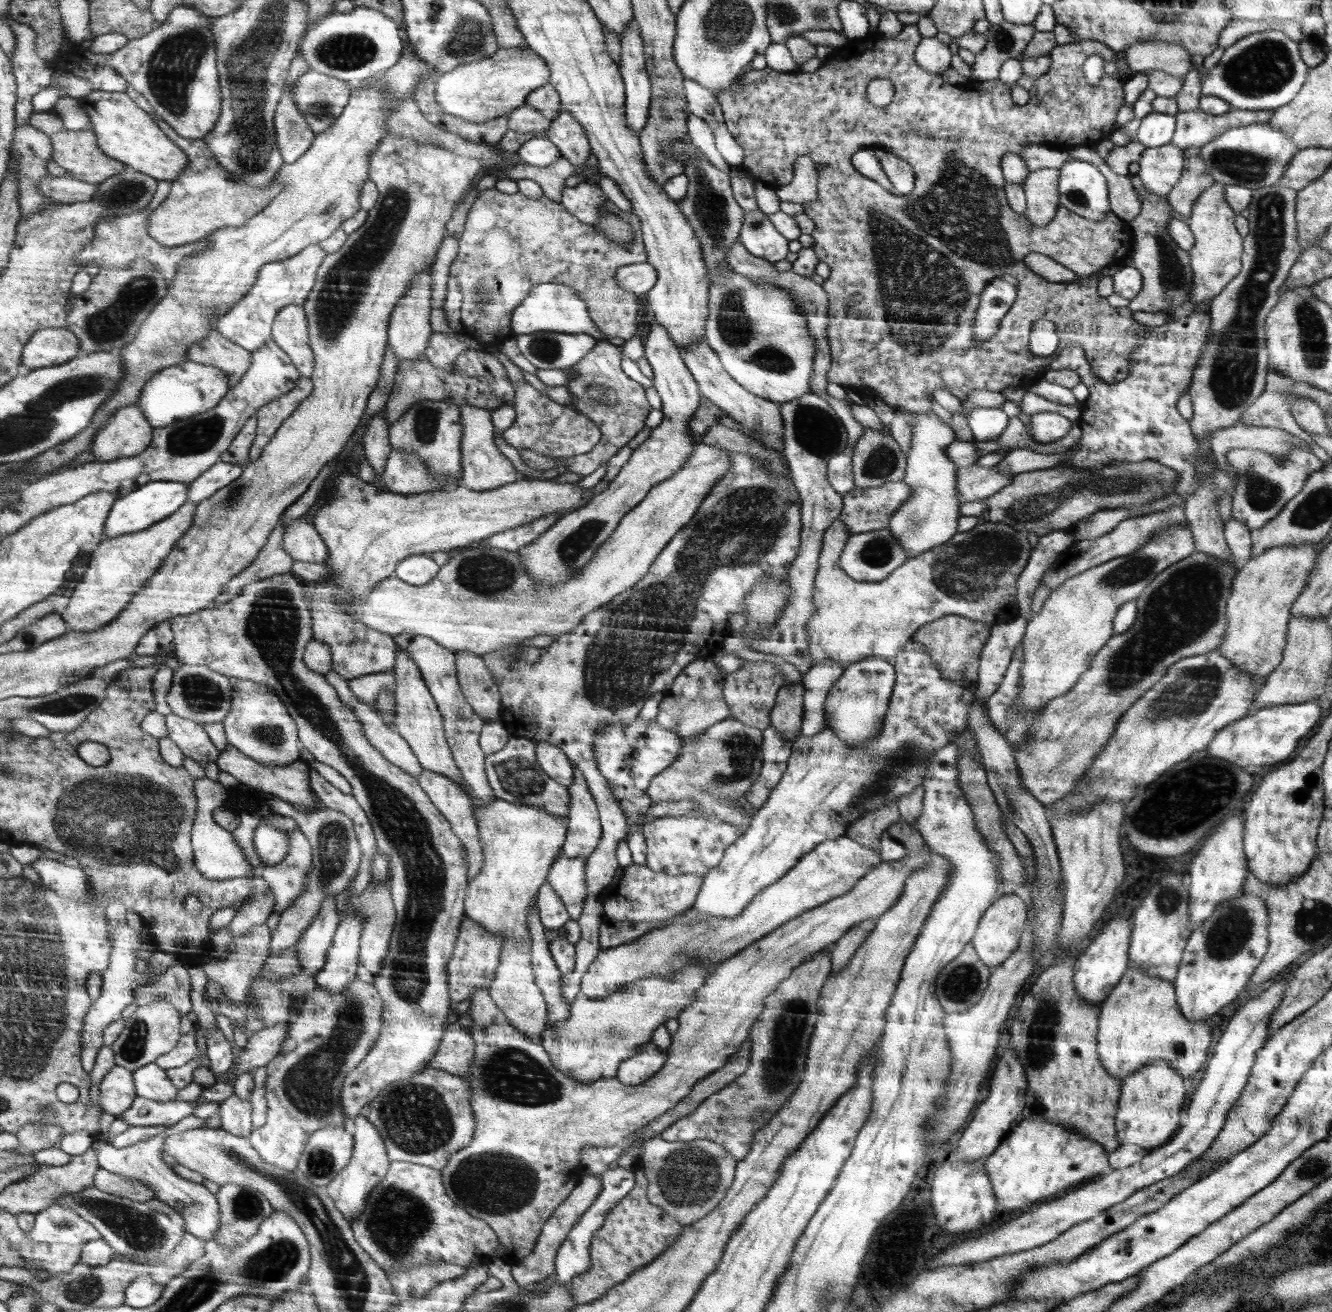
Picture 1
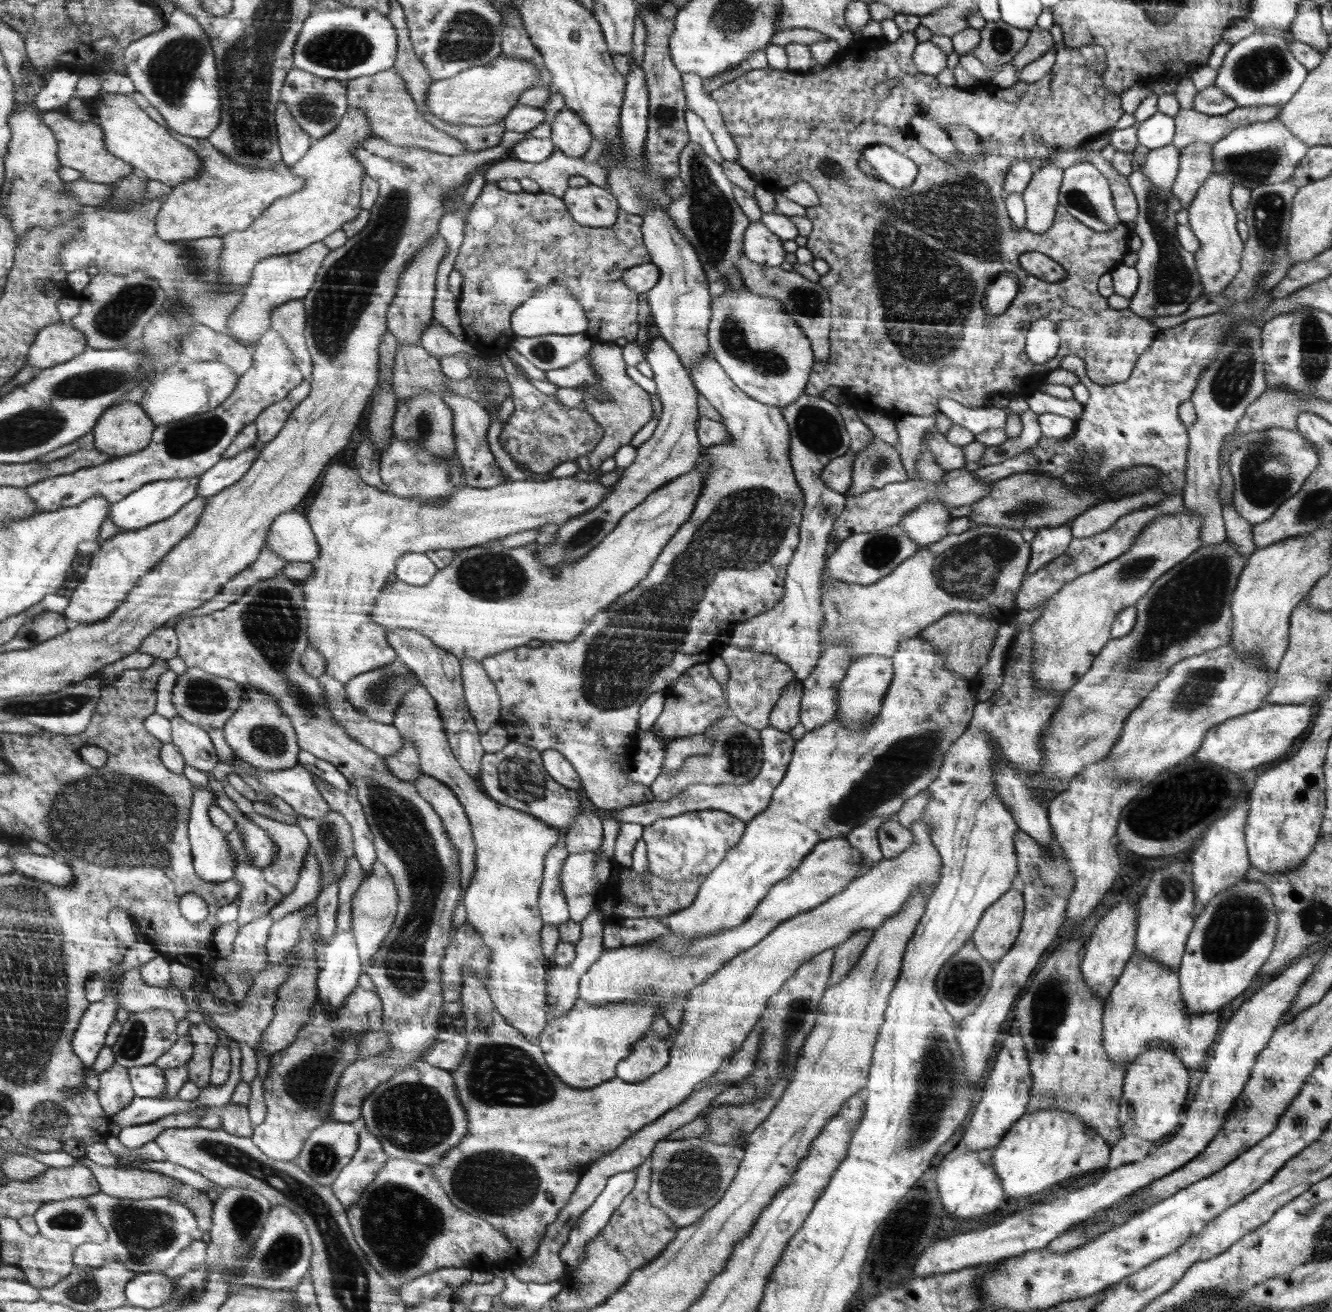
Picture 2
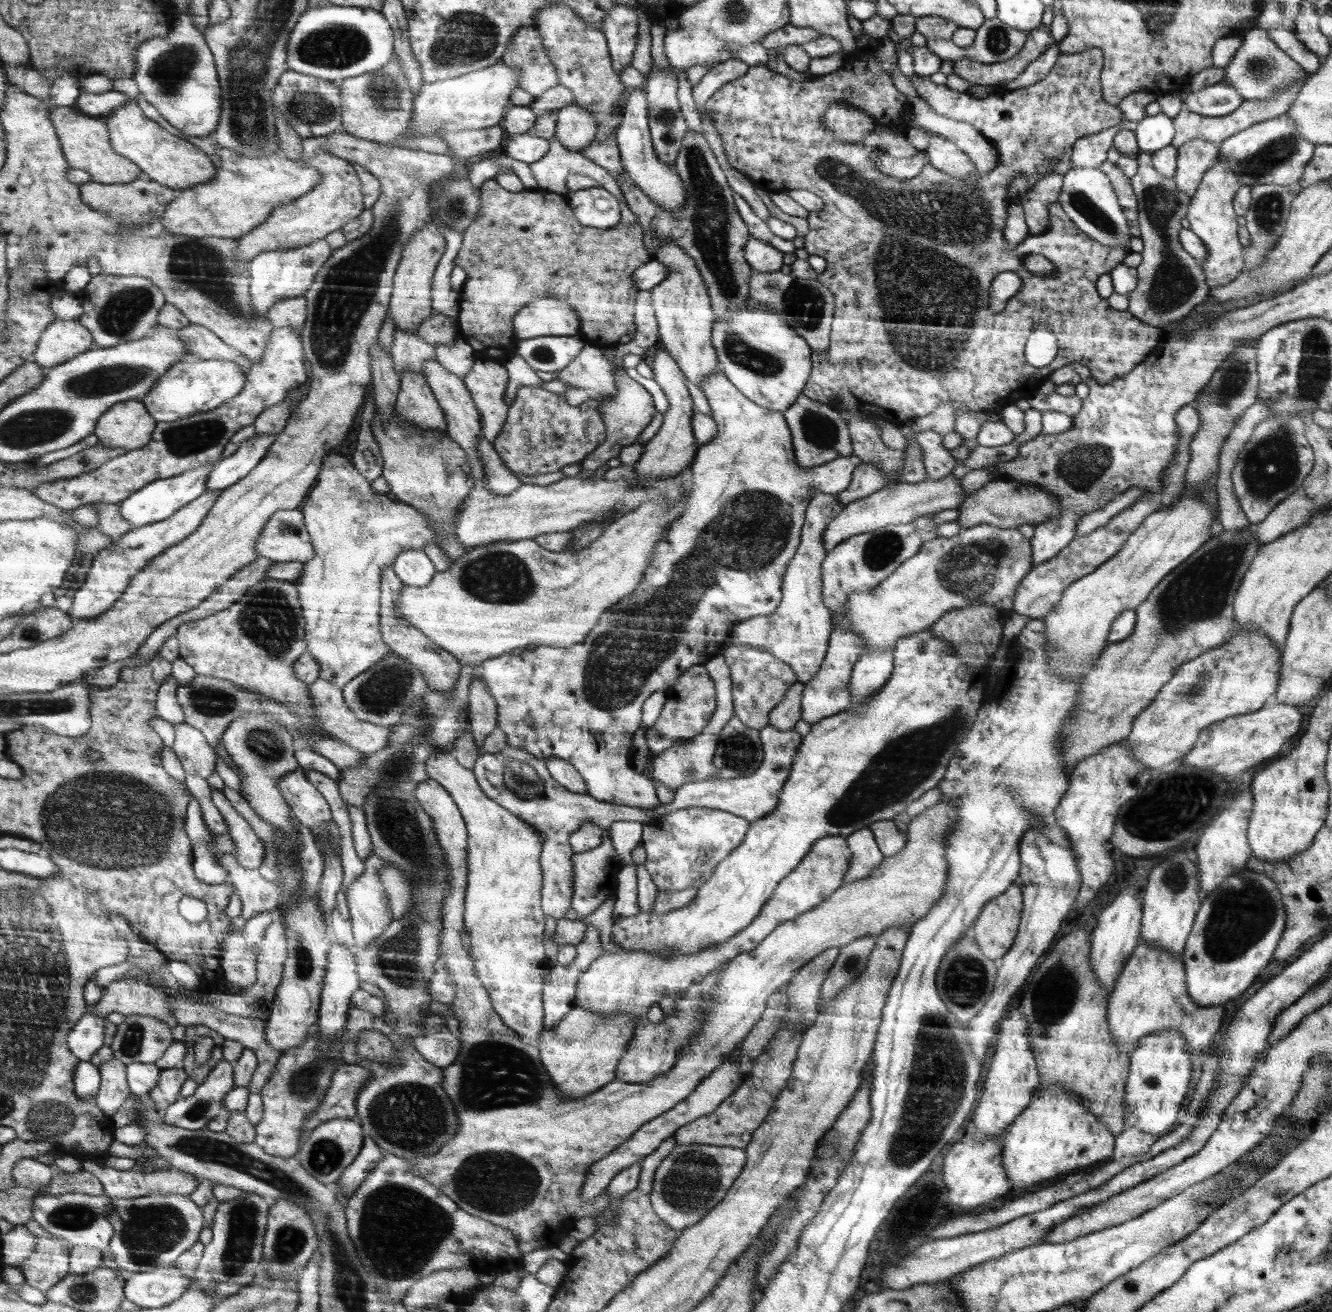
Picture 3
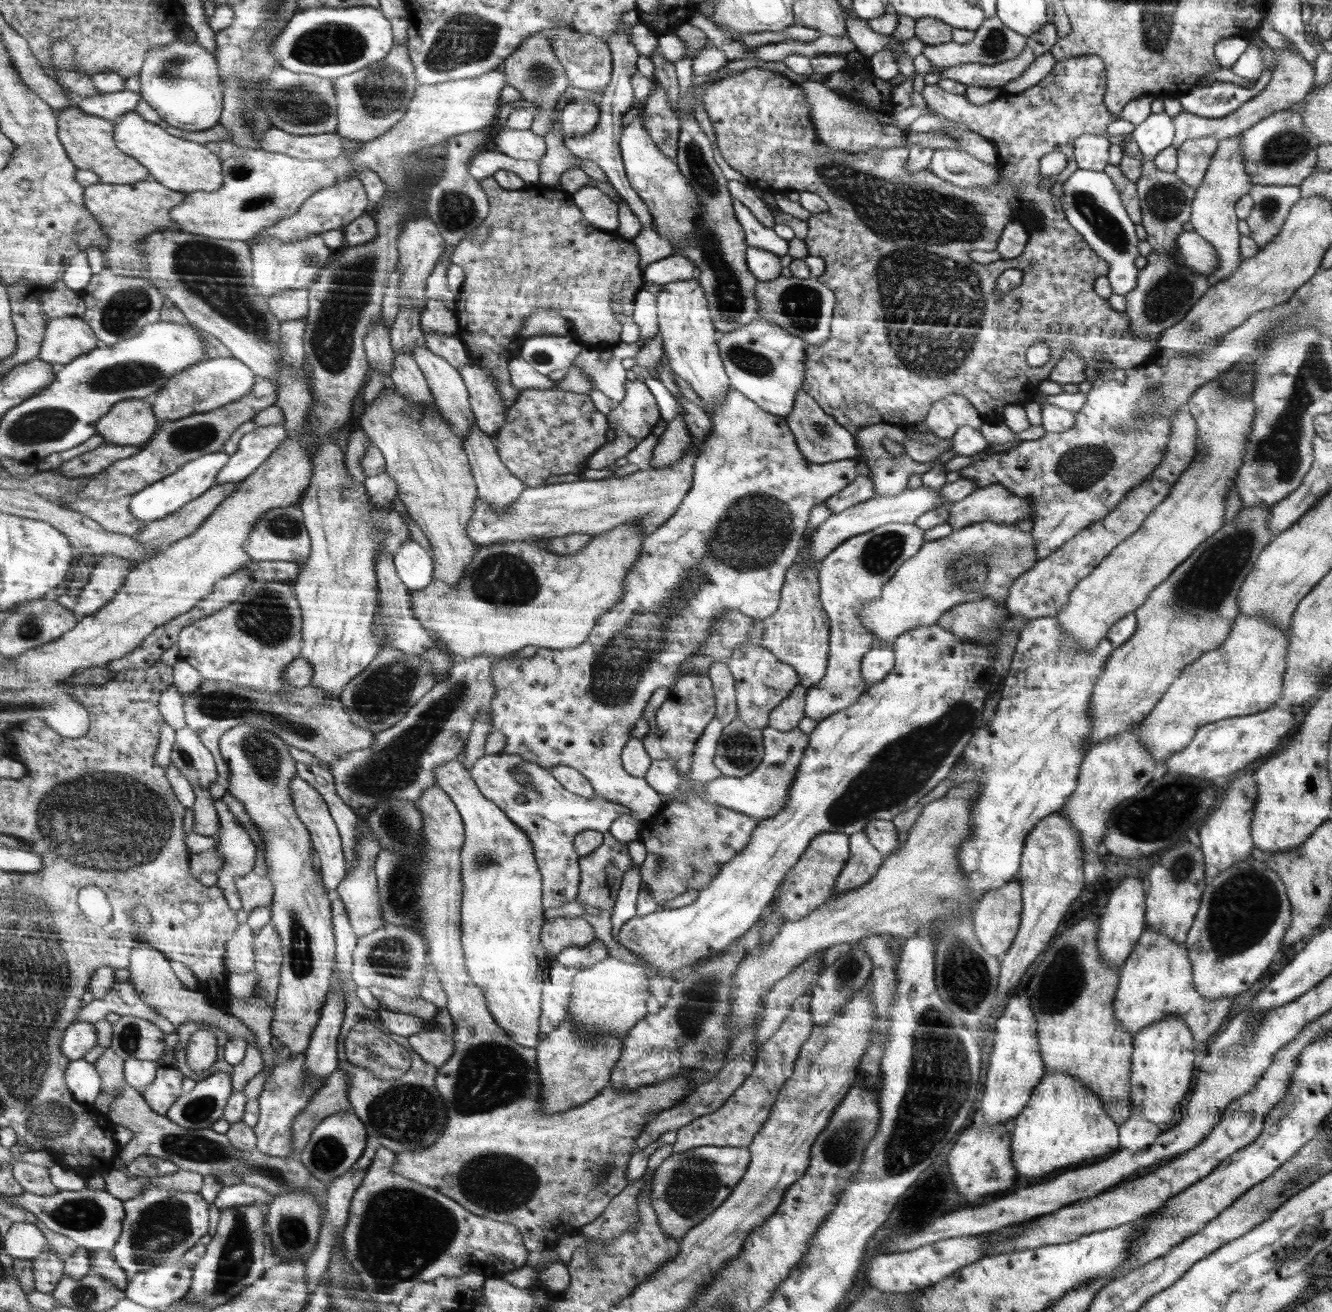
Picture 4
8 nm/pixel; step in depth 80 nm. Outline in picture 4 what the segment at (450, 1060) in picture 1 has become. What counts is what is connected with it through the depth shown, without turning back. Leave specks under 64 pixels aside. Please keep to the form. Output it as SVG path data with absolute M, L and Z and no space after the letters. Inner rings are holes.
M439 1029L418 1031L407 1039L418 1056L438 1068L446 1064L455 1052L454 1037L442 1033Z

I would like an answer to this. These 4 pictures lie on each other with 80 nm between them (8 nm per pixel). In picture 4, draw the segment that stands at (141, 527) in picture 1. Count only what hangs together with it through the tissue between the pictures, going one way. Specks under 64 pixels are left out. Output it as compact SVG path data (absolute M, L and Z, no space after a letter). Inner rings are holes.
M218 451L200 456L192 463L186 463L180 470L165 476L163 480L158 480L151 486L143 488L140 492L133 495L128 510L134 518L149 523L150 521L160 520L166 516L173 515L179 508L186 506L191 500L198 499L204 492L216 485L219 472L227 466L231 455L227 452Z

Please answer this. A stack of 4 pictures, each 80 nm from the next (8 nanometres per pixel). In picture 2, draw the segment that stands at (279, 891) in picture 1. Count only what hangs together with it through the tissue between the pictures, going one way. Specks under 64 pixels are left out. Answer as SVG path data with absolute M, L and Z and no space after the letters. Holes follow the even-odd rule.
M226 782L224 783L224 792L228 799L238 807L239 812L244 816L249 816L251 821L259 826L262 830L266 831L272 840L276 843L279 852L278 856L270 862L269 866L262 867L260 870L263 872L263 877L268 884L275 886L282 894L283 898L294 890L296 881L298 880L300 871L302 870L302 864L304 864L304 858L309 853L310 845L308 837L304 834L304 831L297 824L286 824L267 817L266 815L258 814L252 808L253 802L244 798L231 788Z

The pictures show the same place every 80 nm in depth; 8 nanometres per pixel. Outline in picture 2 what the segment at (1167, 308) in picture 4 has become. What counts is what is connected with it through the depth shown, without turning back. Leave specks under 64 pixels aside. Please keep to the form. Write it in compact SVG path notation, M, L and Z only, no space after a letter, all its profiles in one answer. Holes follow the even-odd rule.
M1138 144L1134 153L1131 154L1132 162L1135 164L1135 169L1130 176L1127 176L1128 184L1135 194L1138 214L1135 218L1136 228L1134 230L1135 236L1138 236L1142 241L1142 247L1136 254L1138 255L1138 261L1134 269L1139 275L1139 285L1136 289L1136 294L1130 298L1128 309L1134 312L1139 317L1148 319L1156 318L1158 316L1178 316L1185 313L1190 304L1200 298L1203 292L1203 284L1200 282L1200 276L1196 272L1196 266L1194 264L1194 255L1184 250L1181 247L1178 237L1176 237L1176 214L1183 210L1183 204L1181 200L1170 189L1163 189L1156 186L1149 178L1144 174L1142 170L1147 149Z

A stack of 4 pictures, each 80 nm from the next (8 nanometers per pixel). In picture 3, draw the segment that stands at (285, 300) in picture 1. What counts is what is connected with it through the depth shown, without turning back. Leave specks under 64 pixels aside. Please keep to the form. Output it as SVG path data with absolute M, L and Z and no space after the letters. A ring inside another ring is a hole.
M322 239L316 240L315 243L308 244L308 246L264 252L264 254L258 255L248 266L251 277L251 304L256 316L264 320L274 304L280 300L306 294L315 283L316 274L331 259L332 254L334 254L334 250L326 240Z

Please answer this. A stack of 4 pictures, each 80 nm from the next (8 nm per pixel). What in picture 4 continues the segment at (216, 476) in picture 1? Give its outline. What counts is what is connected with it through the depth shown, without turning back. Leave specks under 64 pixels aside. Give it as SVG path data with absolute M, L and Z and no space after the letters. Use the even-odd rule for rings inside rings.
M283 423L255 430L240 439L237 451L230 454L227 466L217 476L218 484L240 482L250 476L287 439Z

